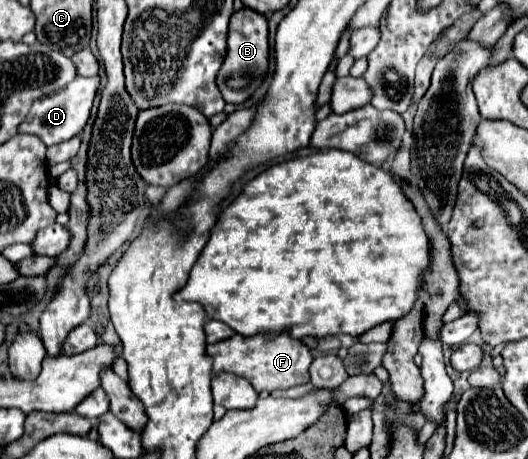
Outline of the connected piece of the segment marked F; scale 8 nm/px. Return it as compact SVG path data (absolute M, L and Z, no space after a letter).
M287 334L277 336L275 340L267 340L265 336L231 336L221 340L219 344L207 346L207 356L213 360L213 376L221 372L231 372L235 376L247 378L255 392L273 392L273 390L287 390L299 384L309 382L309 364L313 360L311 350Z

